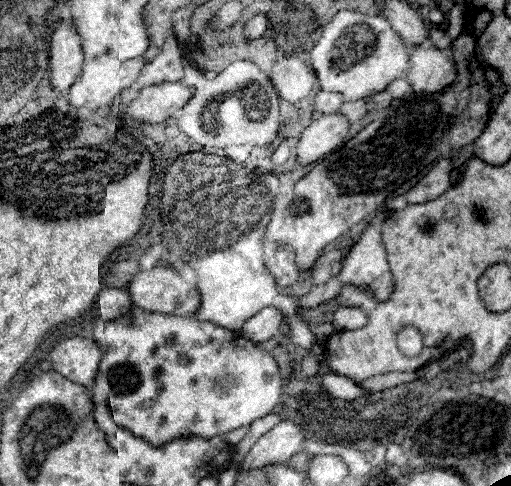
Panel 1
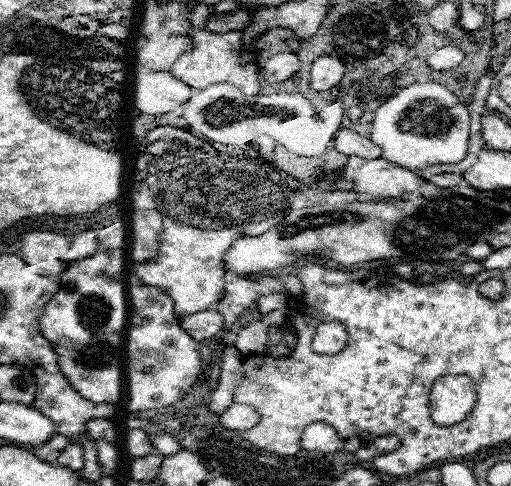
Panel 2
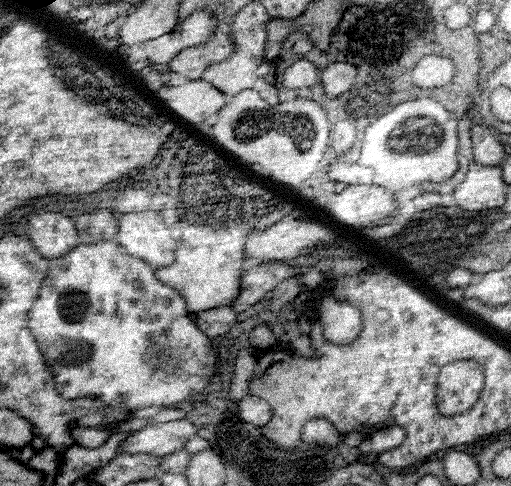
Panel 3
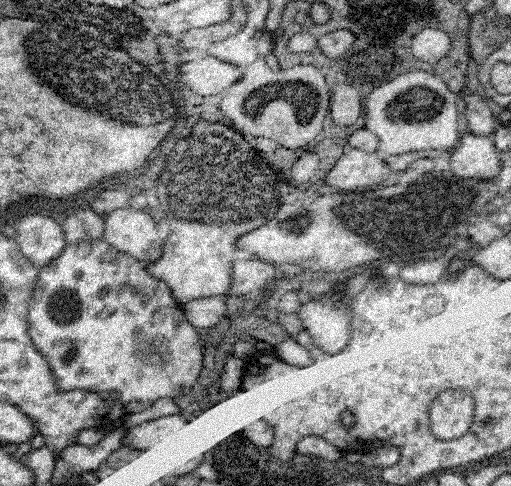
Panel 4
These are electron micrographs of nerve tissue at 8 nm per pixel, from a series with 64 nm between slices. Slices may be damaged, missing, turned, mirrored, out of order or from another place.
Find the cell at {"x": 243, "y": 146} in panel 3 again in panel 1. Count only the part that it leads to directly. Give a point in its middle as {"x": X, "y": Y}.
{"x": 241, "y": 106}

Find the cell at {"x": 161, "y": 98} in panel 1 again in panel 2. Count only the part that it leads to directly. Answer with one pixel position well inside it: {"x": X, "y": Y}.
{"x": 157, "y": 94}

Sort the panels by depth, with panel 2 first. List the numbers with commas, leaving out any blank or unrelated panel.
2, 3, 4, 1

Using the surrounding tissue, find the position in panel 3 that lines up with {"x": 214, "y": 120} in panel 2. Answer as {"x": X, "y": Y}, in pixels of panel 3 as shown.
{"x": 235, "y": 130}

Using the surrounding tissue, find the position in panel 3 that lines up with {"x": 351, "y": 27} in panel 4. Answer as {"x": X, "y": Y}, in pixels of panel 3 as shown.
{"x": 354, "y": 59}

